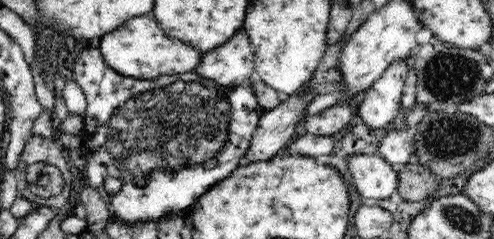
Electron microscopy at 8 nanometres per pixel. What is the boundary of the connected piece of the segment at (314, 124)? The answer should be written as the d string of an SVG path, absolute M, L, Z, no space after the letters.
M347 103L331 106L312 116L307 115L302 120L306 133L313 135L332 136L351 125L352 112Z

